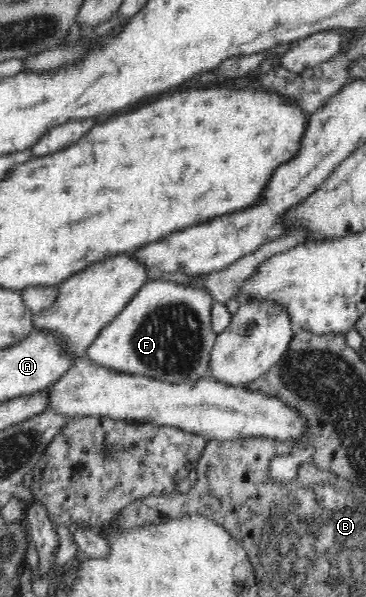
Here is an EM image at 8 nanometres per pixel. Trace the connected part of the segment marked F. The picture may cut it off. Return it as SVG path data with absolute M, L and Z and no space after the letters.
M163 276L149 280L128 301L86 349L93 364L113 372L147 376L159 381L197 381L208 373L208 356L215 343L211 325L213 298L201 287L189 287L182 279Z

